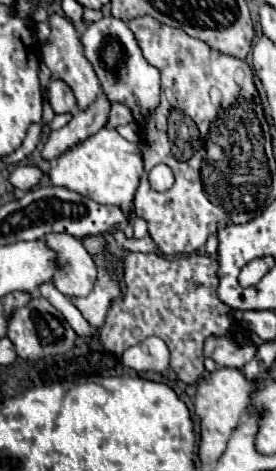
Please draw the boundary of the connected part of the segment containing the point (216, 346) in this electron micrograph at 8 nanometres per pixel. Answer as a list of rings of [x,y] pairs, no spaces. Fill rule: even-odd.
[[[228,332],[226,336],[210,336],[210,338],[206,338],[206,342],[204,342],[204,356],[212,358],[218,366],[242,368],[246,362],[250,362],[254,358],[256,344],[250,340],[250,342],[246,342],[246,346],[242,346],[240,342],[234,342],[234,338],[230,338],[230,334],[234,334],[234,332]]]

